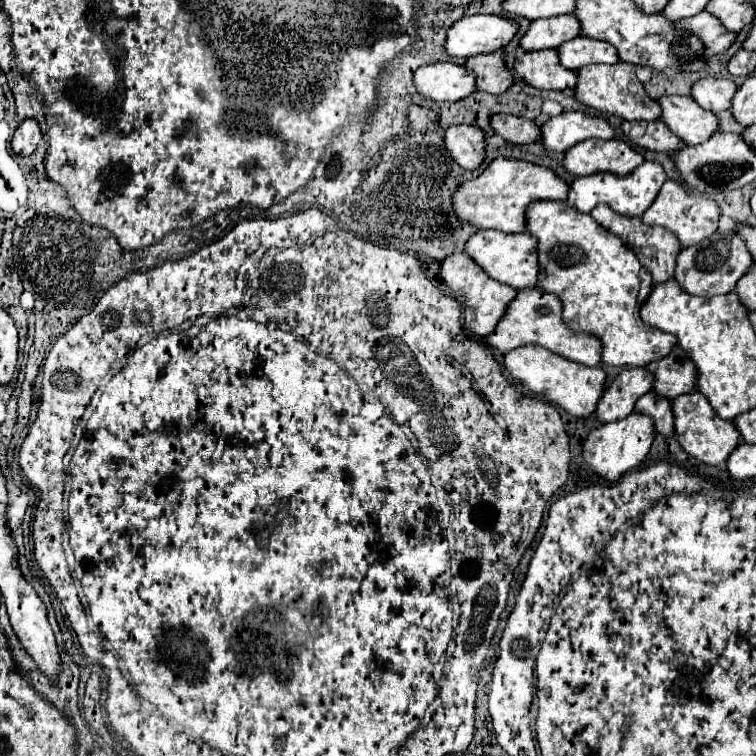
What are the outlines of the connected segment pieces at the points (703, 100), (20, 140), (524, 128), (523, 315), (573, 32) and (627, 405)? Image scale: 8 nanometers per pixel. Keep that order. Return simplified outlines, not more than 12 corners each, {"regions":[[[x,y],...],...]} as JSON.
{"regions":[[[698,79],[690,95],[712,113],[730,109],[736,83]],[[34,119],[18,125],[12,149],[18,157],[36,151],[42,133]],[[490,117],[494,133],[514,145],[540,139],[540,127],[524,117]],[[518,291],[486,337],[506,355],[534,343],[588,367],[600,341],[562,323],[560,299]],[[574,15],[530,21],[524,51],[556,49],[580,35]],[[624,369],[598,401],[596,419],[628,417],[652,373]]]}

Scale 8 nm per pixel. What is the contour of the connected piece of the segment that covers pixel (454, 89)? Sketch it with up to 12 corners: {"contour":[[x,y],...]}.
{"contour":[[456,63],[422,65],[416,91],[460,101],[476,91],[474,73]]}

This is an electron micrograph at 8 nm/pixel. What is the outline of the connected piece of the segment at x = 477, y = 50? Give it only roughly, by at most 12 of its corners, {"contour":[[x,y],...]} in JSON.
{"contour":[[472,15],[448,29],[450,57],[492,53],[518,25],[498,15]]}

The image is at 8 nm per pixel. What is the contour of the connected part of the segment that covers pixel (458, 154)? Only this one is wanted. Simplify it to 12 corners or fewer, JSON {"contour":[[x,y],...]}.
{"contour":[[452,125],[444,145],[462,169],[484,159],[484,133]]}

